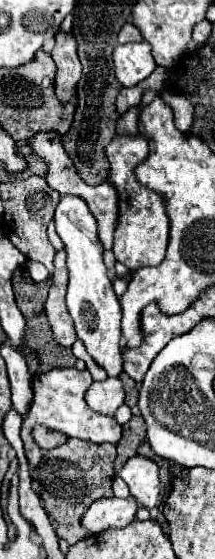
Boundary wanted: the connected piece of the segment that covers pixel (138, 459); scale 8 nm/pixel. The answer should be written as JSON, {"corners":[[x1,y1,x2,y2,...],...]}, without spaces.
{"corners":[[133,456,119,470,119,478,129,486,131,496,151,510,159,498,159,472,155,470,155,462,145,456]]}

